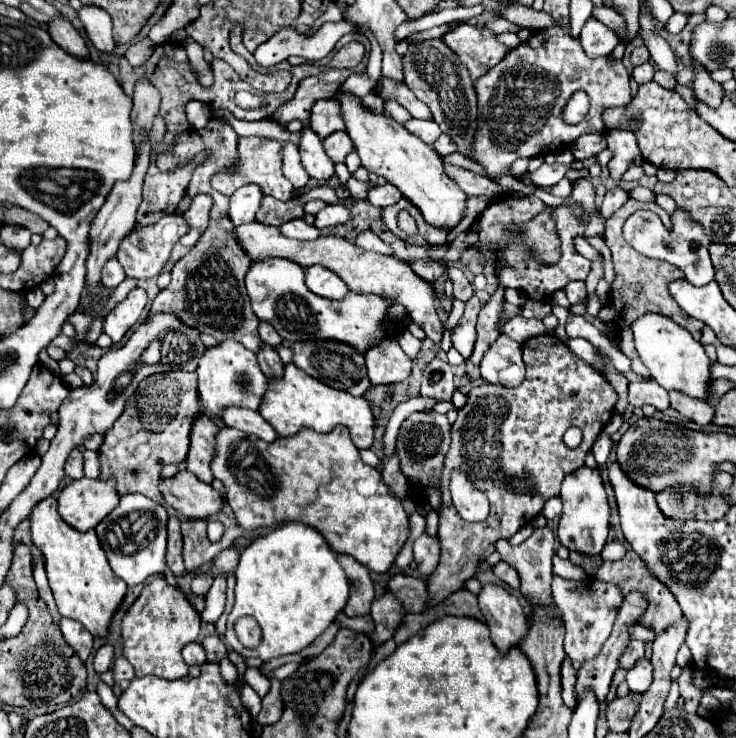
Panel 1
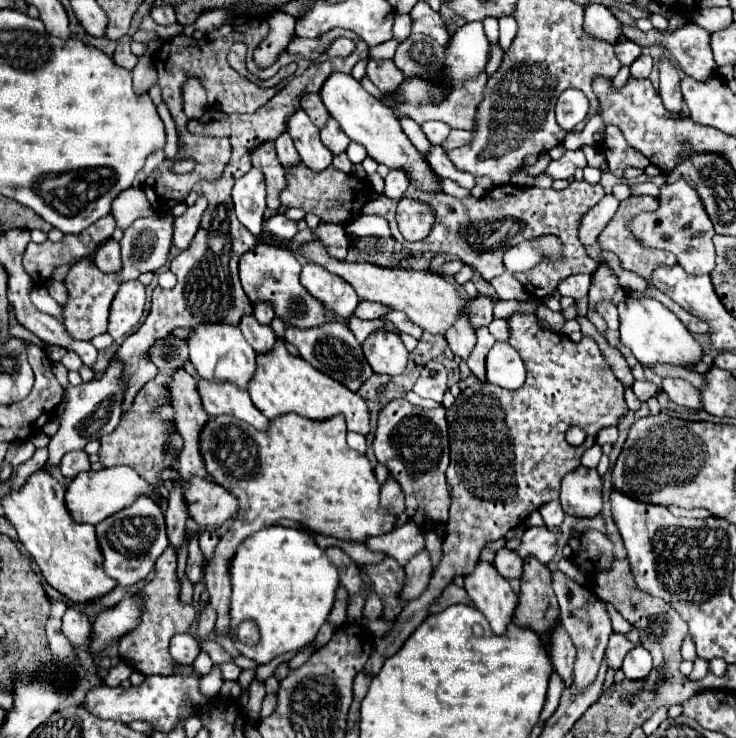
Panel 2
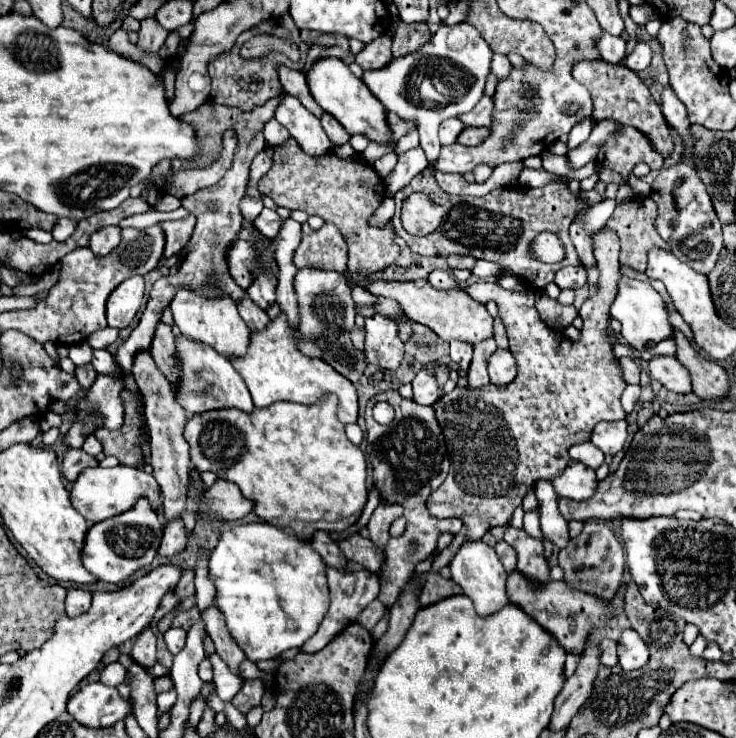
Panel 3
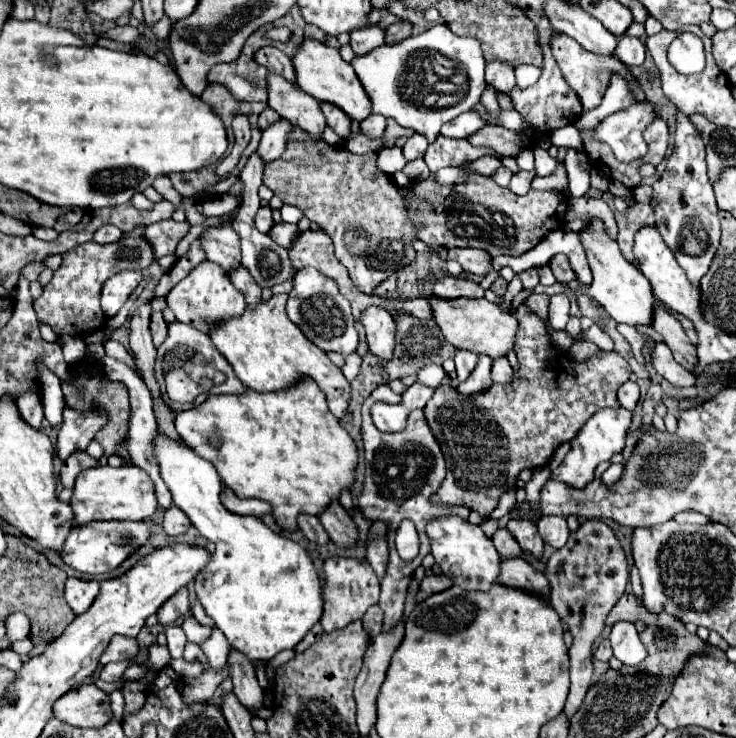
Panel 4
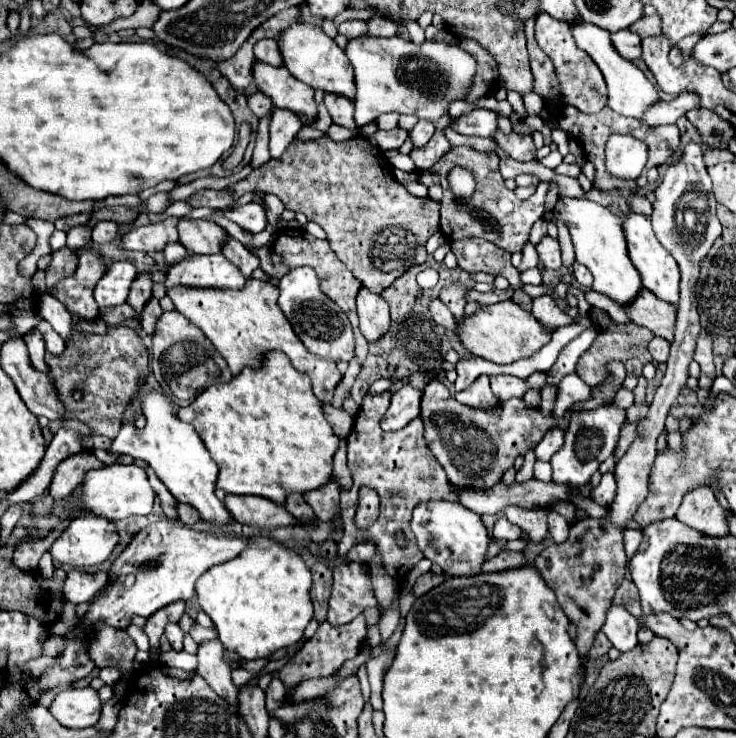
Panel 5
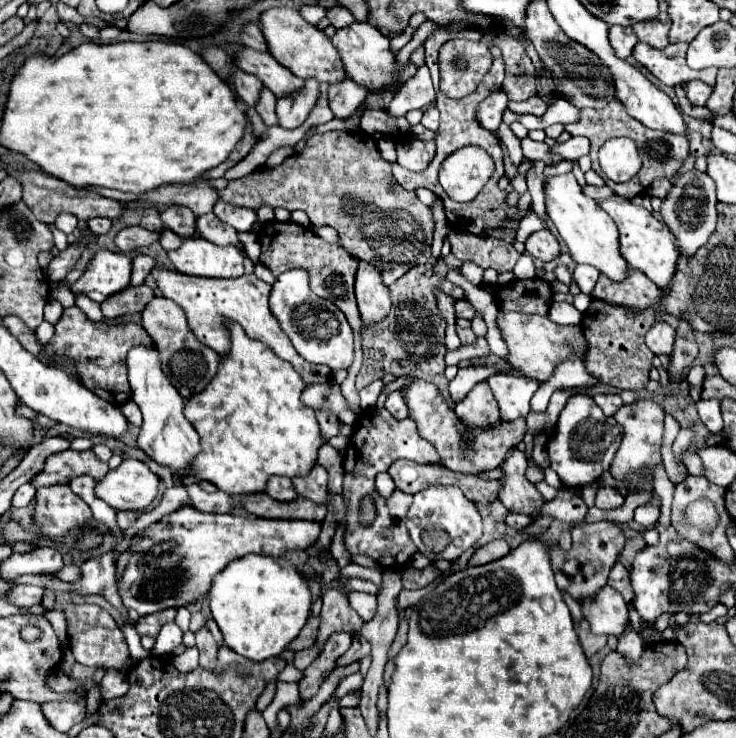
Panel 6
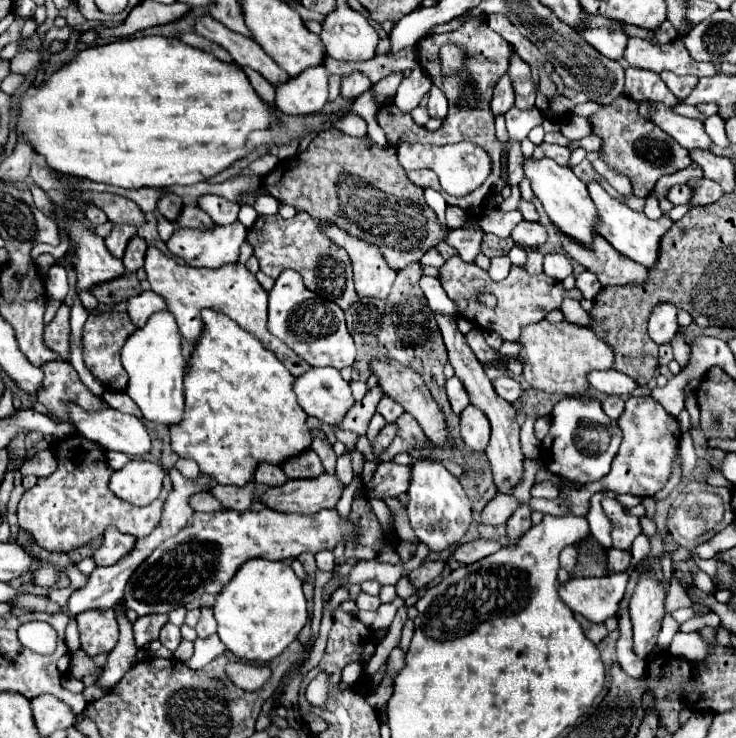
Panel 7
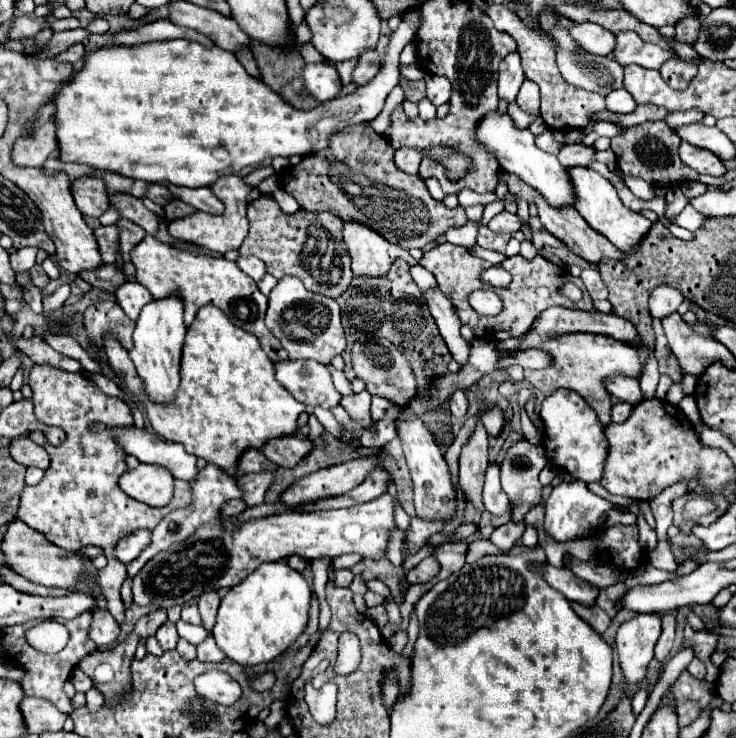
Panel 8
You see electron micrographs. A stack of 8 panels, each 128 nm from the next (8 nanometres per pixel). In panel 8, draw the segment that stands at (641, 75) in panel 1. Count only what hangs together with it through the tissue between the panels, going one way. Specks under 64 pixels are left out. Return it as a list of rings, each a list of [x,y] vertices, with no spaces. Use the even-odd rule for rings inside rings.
[[[594,22],[576,24],[568,32],[572,32],[572,38],[574,38],[576,46],[580,46],[580,50],[584,50],[586,54],[606,56],[616,46],[614,34],[604,30],[600,24],[594,24]]]

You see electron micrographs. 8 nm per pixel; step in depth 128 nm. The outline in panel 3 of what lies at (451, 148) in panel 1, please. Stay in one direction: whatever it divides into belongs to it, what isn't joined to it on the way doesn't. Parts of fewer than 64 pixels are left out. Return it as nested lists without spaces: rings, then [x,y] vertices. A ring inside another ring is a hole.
[[[466,128],[456,142],[464,144],[464,146],[478,146],[484,142],[484,138],[488,138],[490,130],[488,128]]]

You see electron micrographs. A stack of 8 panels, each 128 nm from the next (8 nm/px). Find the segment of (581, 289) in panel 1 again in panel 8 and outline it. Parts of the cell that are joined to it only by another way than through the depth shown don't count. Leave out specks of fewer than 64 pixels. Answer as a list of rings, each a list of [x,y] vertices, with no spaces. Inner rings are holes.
[[[506,210],[500,212],[500,214],[496,214],[490,220],[490,230],[494,230],[494,232],[510,232],[510,234],[514,234],[516,230],[520,230],[520,226],[522,226],[520,218],[516,214],[506,212]],[[542,230],[542,232],[532,232],[532,234],[534,234],[534,246],[536,246],[536,248],[544,248],[545,246],[558,248],[565,246],[562,241],[555,238],[552,234],[548,234],[546,230]]]

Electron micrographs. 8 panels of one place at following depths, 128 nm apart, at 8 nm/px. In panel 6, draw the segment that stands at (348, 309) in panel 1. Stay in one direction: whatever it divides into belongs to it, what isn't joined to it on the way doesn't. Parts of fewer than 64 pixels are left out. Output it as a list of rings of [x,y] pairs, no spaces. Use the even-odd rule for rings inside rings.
[[[170,204],[168,208],[164,208],[160,212],[160,220],[164,222],[166,228],[170,228],[172,232],[176,232],[180,238],[196,236],[196,230],[194,230],[196,214],[190,208],[186,208],[186,206]]]

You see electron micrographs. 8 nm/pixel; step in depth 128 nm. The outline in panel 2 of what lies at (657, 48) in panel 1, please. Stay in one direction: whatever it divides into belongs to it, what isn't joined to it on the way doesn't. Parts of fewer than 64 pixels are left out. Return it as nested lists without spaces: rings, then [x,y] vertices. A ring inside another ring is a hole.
[[[660,58],[660,98],[664,108],[672,114],[682,112],[680,76],[676,72],[676,66],[672,66],[666,58]]]

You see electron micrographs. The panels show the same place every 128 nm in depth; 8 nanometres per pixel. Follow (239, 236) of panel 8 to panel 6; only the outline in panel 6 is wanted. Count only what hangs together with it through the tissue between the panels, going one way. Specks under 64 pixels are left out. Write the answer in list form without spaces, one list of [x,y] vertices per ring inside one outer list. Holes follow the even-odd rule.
[[[184,238],[178,250],[168,252],[174,268],[182,274],[208,278],[236,278],[244,274],[242,252],[236,246],[216,246],[204,238]]]

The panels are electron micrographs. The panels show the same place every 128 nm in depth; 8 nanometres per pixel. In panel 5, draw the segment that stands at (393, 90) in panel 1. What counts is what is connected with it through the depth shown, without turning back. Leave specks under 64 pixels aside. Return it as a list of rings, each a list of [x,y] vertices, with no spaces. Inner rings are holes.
[[[346,20],[338,26],[338,32],[344,34],[346,38],[356,38],[356,36],[366,34],[368,28],[366,28],[366,22],[362,22],[362,20]]]

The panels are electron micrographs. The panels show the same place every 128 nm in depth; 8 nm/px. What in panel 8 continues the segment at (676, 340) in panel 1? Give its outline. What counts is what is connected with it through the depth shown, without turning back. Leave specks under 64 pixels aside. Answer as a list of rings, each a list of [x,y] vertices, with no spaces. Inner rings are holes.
[[[500,110],[488,112],[486,118],[480,118],[474,130],[476,142],[480,142],[488,152],[496,154],[500,166],[506,172],[512,172],[520,176],[524,182],[528,182],[532,188],[536,188],[552,206],[572,206],[574,204],[574,190],[570,186],[568,174],[564,166],[558,162],[556,156],[542,152],[532,138],[532,132],[528,128],[516,128],[514,120],[508,112],[500,114]]]

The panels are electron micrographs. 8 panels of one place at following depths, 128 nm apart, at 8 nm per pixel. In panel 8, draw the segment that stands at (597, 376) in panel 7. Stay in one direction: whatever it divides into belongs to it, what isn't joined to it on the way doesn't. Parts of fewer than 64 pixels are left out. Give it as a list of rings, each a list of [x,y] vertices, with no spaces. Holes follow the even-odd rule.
[[[612,376],[612,378],[606,380],[606,390],[608,390],[612,396],[616,396],[618,400],[628,402],[628,404],[632,404],[632,406],[634,406],[636,402],[642,402],[642,400],[644,400],[636,378]]]

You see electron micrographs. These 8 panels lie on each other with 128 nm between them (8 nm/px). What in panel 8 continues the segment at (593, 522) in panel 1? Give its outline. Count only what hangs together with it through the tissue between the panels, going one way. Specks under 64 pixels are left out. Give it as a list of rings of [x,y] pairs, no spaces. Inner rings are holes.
[[[556,390],[550,396],[544,398],[542,408],[540,408],[540,418],[544,420],[544,446],[546,446],[546,456],[548,460],[554,462],[556,468],[564,468],[572,478],[580,478],[584,482],[600,482],[602,478],[602,468],[604,468],[604,460],[606,460],[606,452],[608,452],[608,442],[604,438],[604,426],[598,422],[596,412],[584,402],[584,398],[580,398],[580,394],[572,392],[572,390]]]

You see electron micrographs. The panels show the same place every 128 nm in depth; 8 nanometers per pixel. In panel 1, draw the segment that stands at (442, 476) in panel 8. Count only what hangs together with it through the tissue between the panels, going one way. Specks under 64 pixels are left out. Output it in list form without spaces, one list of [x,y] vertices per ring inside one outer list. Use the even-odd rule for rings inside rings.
[[[486,582],[478,594],[478,606],[490,628],[492,642],[500,652],[518,646],[528,630],[528,618],[518,598],[510,594],[502,584]]]

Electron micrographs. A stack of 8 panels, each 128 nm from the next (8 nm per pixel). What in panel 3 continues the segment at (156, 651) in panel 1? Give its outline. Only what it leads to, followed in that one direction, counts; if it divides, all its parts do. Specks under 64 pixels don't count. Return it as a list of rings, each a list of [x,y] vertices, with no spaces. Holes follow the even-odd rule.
[[[174,518],[172,522],[168,522],[164,526],[164,536],[162,536],[162,542],[160,542],[160,550],[158,552],[162,556],[174,556],[180,550],[184,550],[186,540],[188,540],[188,534],[186,534],[184,520],[182,518]],[[144,628],[140,632],[130,656],[144,668],[148,668],[148,666],[152,666],[156,662],[156,636],[154,636],[154,632],[150,628]]]

